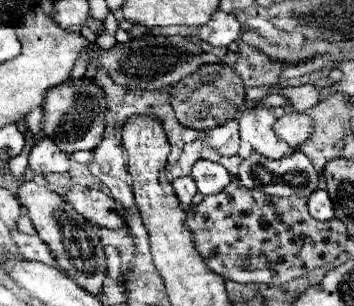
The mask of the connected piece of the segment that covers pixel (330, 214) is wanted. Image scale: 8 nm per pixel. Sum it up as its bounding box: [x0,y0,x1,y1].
[308,190,334,220]

